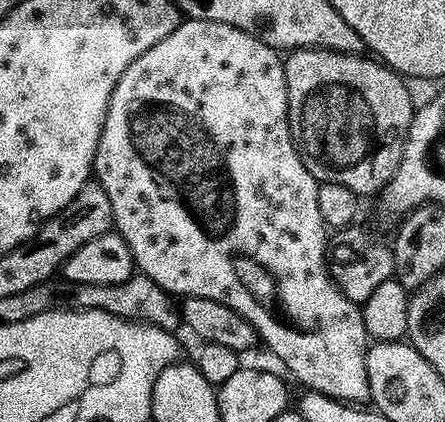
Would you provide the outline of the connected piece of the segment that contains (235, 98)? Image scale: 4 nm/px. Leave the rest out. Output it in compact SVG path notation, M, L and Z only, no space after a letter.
M181 19L174 31L166 34L162 42L150 46L150 50L134 58L134 62L126 66L122 78L118 78L110 94L92 170L95 183L100 184L102 190L106 190L106 198L110 198L115 231L120 233L126 246L130 246L132 263L143 275L162 286L162 290L173 297L214 298L214 302L222 302L230 306L230 310L242 314L242 318L252 323L262 344L292 371L292 376L298 383L305 384L305 389L326 394L353 406L364 406L371 401L370 378L366 370L370 337L364 325L364 313L361 305L355 304L353 300L346 298L346 294L342 294L342 290L328 273L326 240L324 244L326 229L322 214L318 214L320 184L314 174L306 170L302 158L292 144L292 131L288 125L288 87L284 60L277 49L222 22Z

